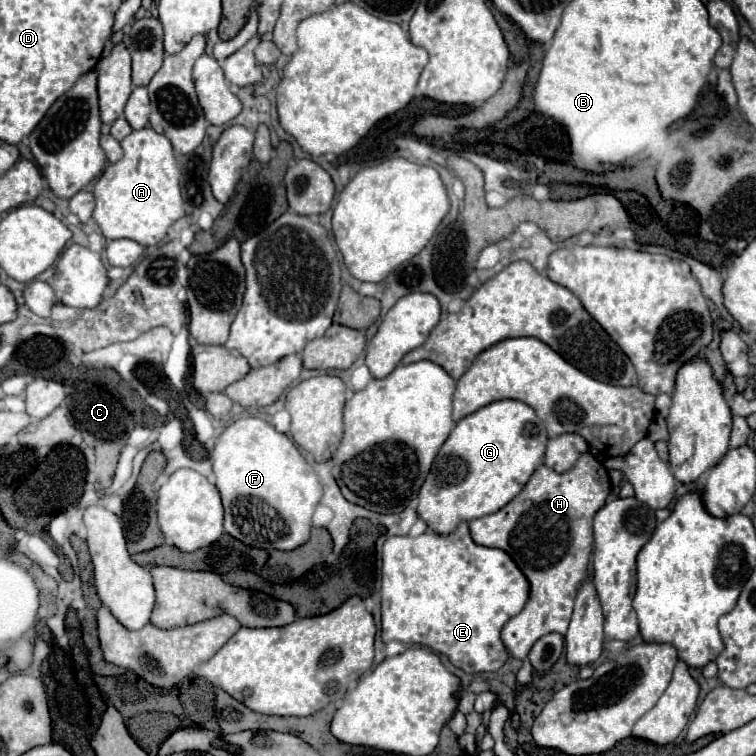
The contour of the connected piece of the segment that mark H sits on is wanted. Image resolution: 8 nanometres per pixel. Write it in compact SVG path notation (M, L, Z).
M584 453L576 465L564 473L556 473L554 469L540 465L534 475L530 477L530 481L526 483L526 487L500 511L484 515L480 519L470 521L470 533L472 539L478 545L486 545L486 547L498 547L504 549L506 553L512 555L512 559L518 563L518 567L524 571L524 575L530 581L530 599L526 603L526 607L512 617L504 629L502 629L502 641L508 649L508 653L512 657L518 657L524 661L522 671L516 677L516 683L520 687L526 687L532 681L532 671L530 671L530 663L528 663L528 651L530 647L546 633L560 633L566 635L570 617L572 617L572 607L574 607L574 597L576 591L580 587L580 583L586 577L586 569L588 569L588 561L590 561L590 553L592 553L592 517L594 513L606 503L608 495L610 495L610 477L606 467L590 453Z

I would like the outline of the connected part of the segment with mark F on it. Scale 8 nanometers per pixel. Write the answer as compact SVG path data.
M242 417L230 423L218 437L212 451L216 487L224 503L224 529L238 541L260 549L290 551L304 545L310 537L312 513L322 497L322 485L312 465L302 457L290 437L276 431L260 417Z

